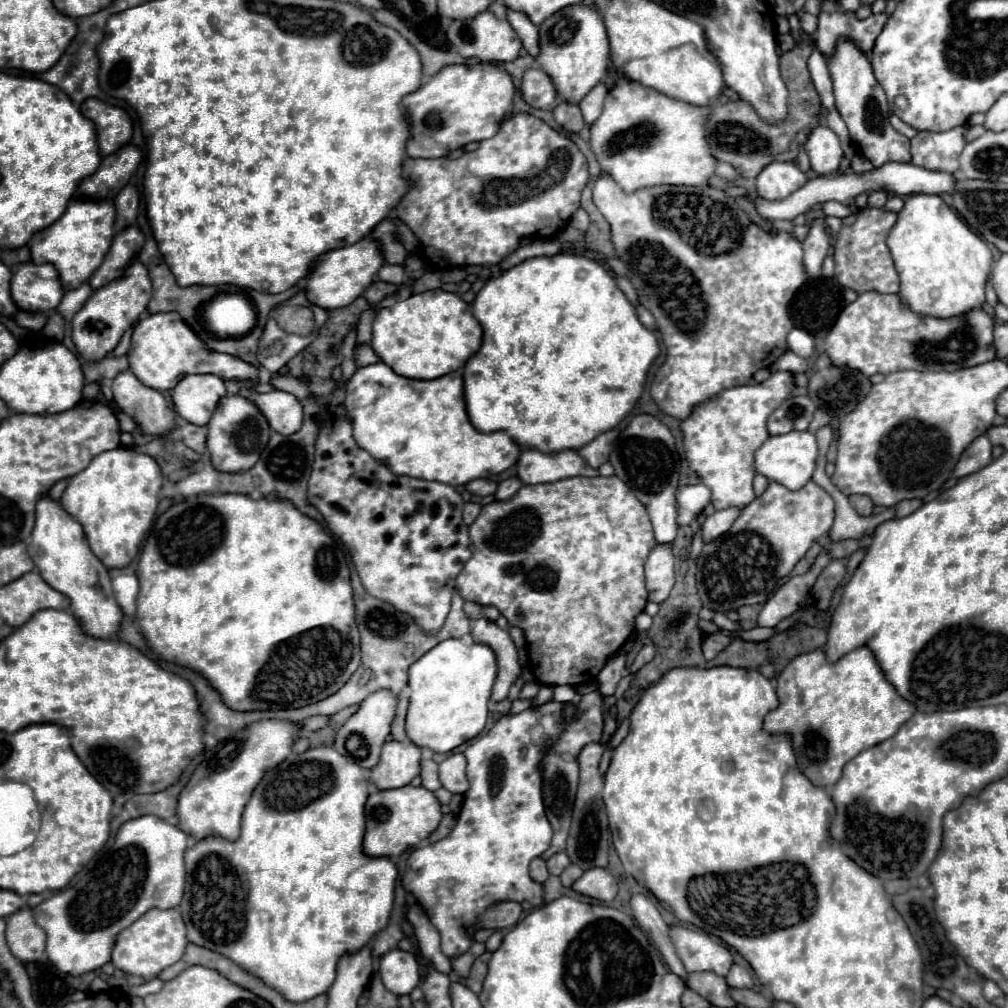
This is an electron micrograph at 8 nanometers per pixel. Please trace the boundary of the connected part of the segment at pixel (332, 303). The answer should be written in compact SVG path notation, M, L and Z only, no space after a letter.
M366 237L354 245L348 245L348 247L328 251L316 259L314 267L308 273L306 297L312 305L318 305L326 311L346 307L364 293L364 289L372 283L374 275L378 273L378 269L382 265L384 265L384 259L380 253L380 245L378 245L378 241L372 241L370 237Z

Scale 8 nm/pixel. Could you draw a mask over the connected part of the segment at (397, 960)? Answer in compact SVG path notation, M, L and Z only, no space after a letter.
M392 949L380 959L380 977L390 993L408 995L420 983L418 963L412 953Z

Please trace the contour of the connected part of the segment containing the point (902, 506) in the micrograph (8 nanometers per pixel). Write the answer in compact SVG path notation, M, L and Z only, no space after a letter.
M910 499L910 501L900 501L896 505L896 517L906 517L910 515L912 511L916 511L924 501L922 499Z

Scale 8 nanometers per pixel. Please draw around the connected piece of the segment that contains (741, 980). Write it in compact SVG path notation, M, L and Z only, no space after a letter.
M732 965L730 973L726 975L726 983L730 987L738 987L738 989L742 989L742 987L752 989L754 987L754 979L752 979L750 971L744 969L744 967L740 967L740 965Z

